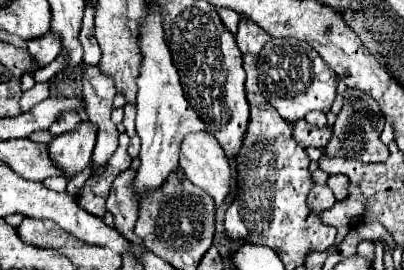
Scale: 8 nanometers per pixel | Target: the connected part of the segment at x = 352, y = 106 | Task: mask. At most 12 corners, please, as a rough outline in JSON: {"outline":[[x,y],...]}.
{"outline":[[348,88],[330,158],[384,162],[384,116],[368,94]]}

